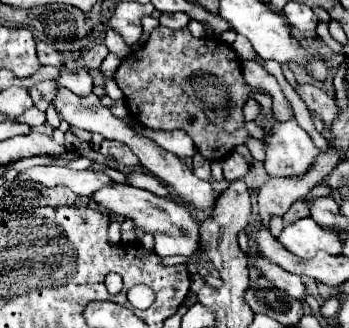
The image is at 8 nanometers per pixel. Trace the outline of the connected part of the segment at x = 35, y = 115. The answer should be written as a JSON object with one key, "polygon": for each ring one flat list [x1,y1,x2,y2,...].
{"polygon":[[31,107,31,109,27,109,23,115,19,115,19,121,35,127,37,123,43,123,43,121,45,121,45,113,41,113,37,107]]}

